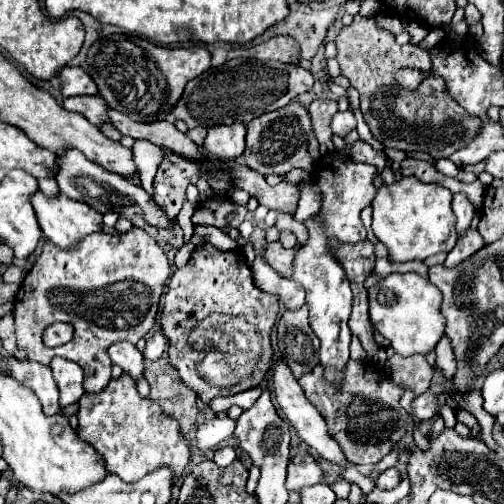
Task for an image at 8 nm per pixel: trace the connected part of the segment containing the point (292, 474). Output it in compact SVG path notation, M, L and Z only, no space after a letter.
M304 452L296 454L288 464L288 476L286 476L286 488L300 492L306 486L322 482L322 470L316 464L314 456Z

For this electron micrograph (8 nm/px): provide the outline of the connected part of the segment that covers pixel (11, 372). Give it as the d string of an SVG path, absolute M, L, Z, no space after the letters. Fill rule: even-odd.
M10 356L6 360L8 376L14 376L16 382L32 388L44 408L44 414L52 416L60 410L58 406L58 386L52 378L52 370L34 360L18 360Z

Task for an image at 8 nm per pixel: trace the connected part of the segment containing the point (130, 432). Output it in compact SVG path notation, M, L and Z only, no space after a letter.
M128 374L112 380L100 394L84 394L78 404L78 434L104 456L110 474L120 476L124 482L136 482L166 464L174 470L176 482L182 478L184 466L190 462L190 450L178 422L164 416L162 408L150 398L142 400L136 382Z

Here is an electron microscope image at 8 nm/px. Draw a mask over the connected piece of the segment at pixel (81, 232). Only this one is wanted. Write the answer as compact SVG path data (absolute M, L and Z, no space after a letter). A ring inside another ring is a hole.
M36 192L36 196L32 198L32 204L34 204L36 216L38 216L38 224L40 224L42 232L44 232L44 236L48 240L52 240L62 250L76 248L76 244L80 244L80 240L84 236L102 230L102 214L96 212L94 208L90 208L88 204L80 204L76 200L68 200L68 196L46 198L42 192Z

